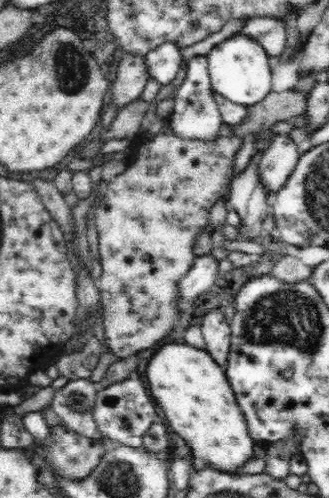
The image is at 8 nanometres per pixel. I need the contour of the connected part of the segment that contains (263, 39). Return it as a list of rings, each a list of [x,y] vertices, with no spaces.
[[[255,16],[247,19],[240,33],[255,39],[267,51],[269,57],[281,54],[287,40],[284,22],[271,16]]]

